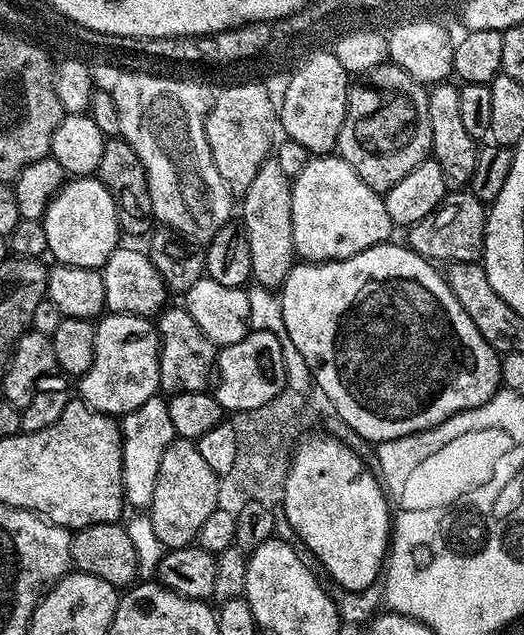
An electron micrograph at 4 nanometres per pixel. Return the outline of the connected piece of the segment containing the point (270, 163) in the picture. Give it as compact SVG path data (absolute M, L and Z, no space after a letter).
M274 157L264 160L254 180L242 193L240 221L247 231L250 248L252 279L271 289L279 288L296 261L293 245L292 184L291 176L283 172Z

